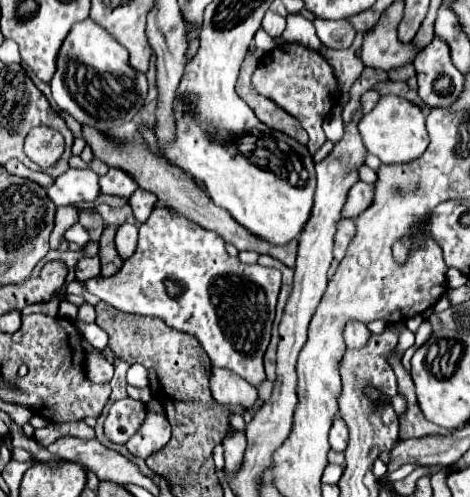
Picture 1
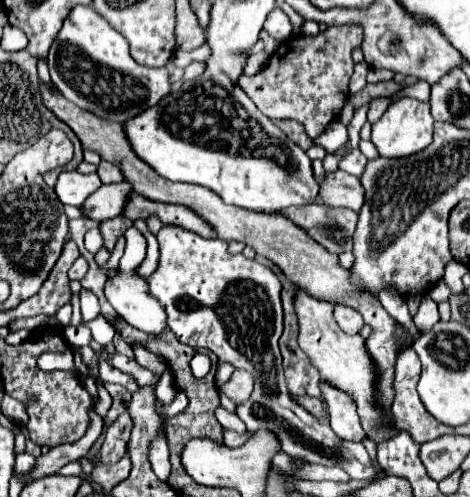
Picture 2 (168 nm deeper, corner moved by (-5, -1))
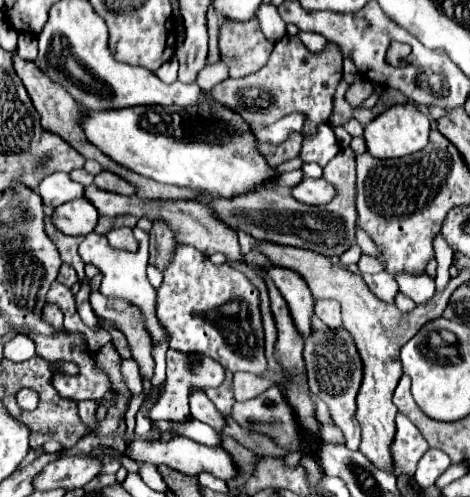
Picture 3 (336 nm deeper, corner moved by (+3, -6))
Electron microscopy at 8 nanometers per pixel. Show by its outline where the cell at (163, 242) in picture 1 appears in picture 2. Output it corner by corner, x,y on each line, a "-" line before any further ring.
164,225
156,233
156,239
160,249
160,259
158,259
158,269
150,277
146,277
150,295
156,297
164,307
168,315
168,327
174,331
178,341
192,345
196,349
198,347
210,349
218,357
218,361
226,361
236,369
248,371
254,377
254,393
250,395
248,401
236,407
236,413
240,419
244,419
248,431
254,433
258,429
270,429
280,439
280,447
284,453
292,457
302,457
308,463
316,463
324,467
340,467
352,479
376,477
380,469
372,465
362,443
340,439
330,429
328,423
320,423
314,415
310,415
290,399
284,381
284,371
282,371
282,357
278,351
278,339
282,335
282,301
280,301
282,283
276,277
276,273
254,259
246,259
242,253
230,255
228,243
224,239
218,237
206,239
178,225

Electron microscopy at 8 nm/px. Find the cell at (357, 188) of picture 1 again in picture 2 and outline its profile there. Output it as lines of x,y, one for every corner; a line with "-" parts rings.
346,171
326,173
324,181
320,183
320,201
332,207
348,207
360,213
364,205
364,187
360,177
354,177

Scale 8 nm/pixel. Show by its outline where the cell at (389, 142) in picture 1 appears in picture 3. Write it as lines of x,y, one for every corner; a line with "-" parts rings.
414,102
396,104
388,108
384,114
374,118
364,128
366,146
374,158
400,158
400,156
414,154
428,144
428,136
430,136
430,120

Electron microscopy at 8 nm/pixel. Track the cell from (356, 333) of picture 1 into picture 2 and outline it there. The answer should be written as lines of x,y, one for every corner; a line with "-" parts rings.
334,305
334,319
346,335
358,335
360,329
364,327
362,315
346,305

